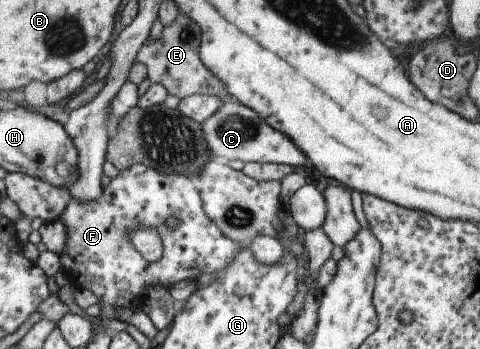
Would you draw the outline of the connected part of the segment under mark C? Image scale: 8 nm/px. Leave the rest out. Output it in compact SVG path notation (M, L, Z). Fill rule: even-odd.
M228 102L218 111L218 114L204 121L202 125L204 125L204 129L201 130L203 141L210 143L210 151L214 153L214 157L223 162L241 160L244 163L290 164L294 167L310 165L306 155L296 147L290 135L274 129L260 113L246 107L244 103Z

